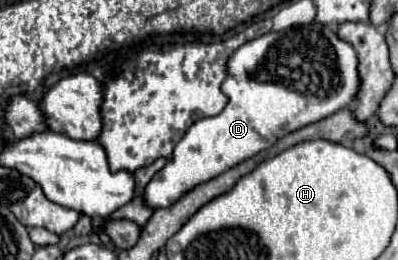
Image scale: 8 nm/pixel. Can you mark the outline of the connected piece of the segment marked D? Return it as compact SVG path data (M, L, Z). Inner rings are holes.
M311 22L303 26L293 26L281 32L269 32L263 34L247 44L243 44L227 64L227 78L221 84L223 94L229 98L227 106L221 110L221 114L197 120L185 136L179 140L173 152L173 160L165 164L161 172L155 174L155 178L145 188L145 204L151 208L167 208L173 202L177 202L187 190L193 186L207 182L225 170L237 166L239 162L255 156L261 150L267 150L273 146L279 138L307 126L313 122L319 122L331 114L335 114L341 108L347 108L359 86L359 74L357 74L357 54L351 44L339 40L333 28Z

